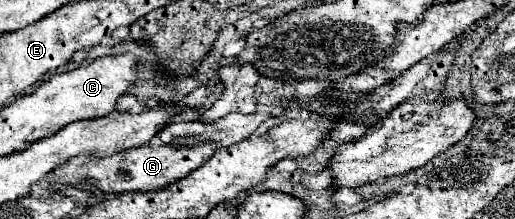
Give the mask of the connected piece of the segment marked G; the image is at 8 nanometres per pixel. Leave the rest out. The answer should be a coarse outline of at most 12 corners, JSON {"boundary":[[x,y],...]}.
{"boundary":[[216,144],[140,146],[58,166],[50,192],[82,182],[106,194],[156,192]]}

